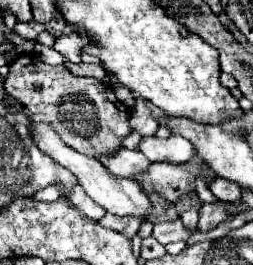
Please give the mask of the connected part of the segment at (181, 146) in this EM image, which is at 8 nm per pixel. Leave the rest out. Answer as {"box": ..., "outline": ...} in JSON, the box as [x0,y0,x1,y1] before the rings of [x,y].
{"box":[139,135,195,163],"outline":[[[171,135],[169,139],[159,139],[159,137],[143,137],[139,143],[139,151],[149,159],[149,161],[165,161],[165,163],[187,163],[195,155],[193,145],[181,137],[181,135]]]}

